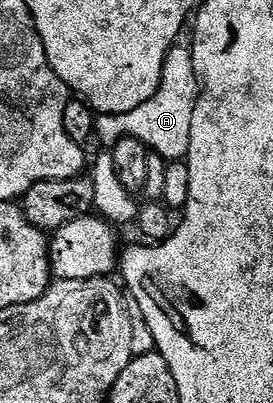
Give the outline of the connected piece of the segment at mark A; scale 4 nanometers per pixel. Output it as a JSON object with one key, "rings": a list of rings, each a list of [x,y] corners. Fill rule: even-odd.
{"rings":[[[174,45],[163,61],[163,73],[159,87],[139,109],[131,109],[131,113],[122,115],[101,115],[97,120],[96,138],[102,139],[106,145],[112,145],[118,139],[135,137],[143,141],[150,152],[160,155],[166,161],[184,160],[189,154],[191,145],[191,129],[193,120],[199,115],[199,84],[195,73],[193,52],[188,46]]]}

